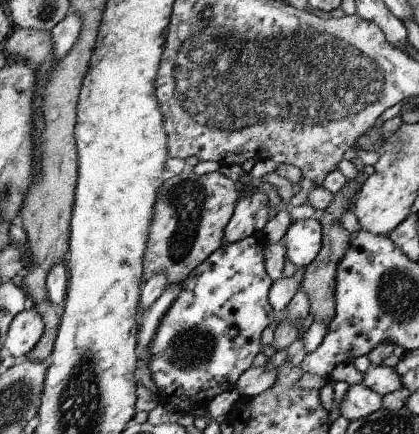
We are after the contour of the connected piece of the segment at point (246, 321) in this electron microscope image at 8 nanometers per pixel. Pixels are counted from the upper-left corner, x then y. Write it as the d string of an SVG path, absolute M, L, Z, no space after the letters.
M264 233L249 235L240 241L220 246L214 253L211 253L206 261L203 261L200 265L194 268L194 271L190 272L190 275L181 283L180 293L176 296L176 299L172 302L172 305L168 308L165 316L161 317L161 322L154 332L154 337L150 342L150 347L145 353L145 361L147 362L148 371L151 371L153 382L157 385L157 389L160 393L166 397L169 404L175 406L179 411L182 411L187 418L192 417L192 414L198 409L204 409L208 407L208 403L223 391L234 389L238 378L252 365L252 360L258 353L261 352L262 345L260 344L260 336L262 331L266 329L267 325L270 325L274 318L279 314L275 313L273 307L269 302L269 289L271 288L273 279L266 273L264 265L264 248L268 246Z

